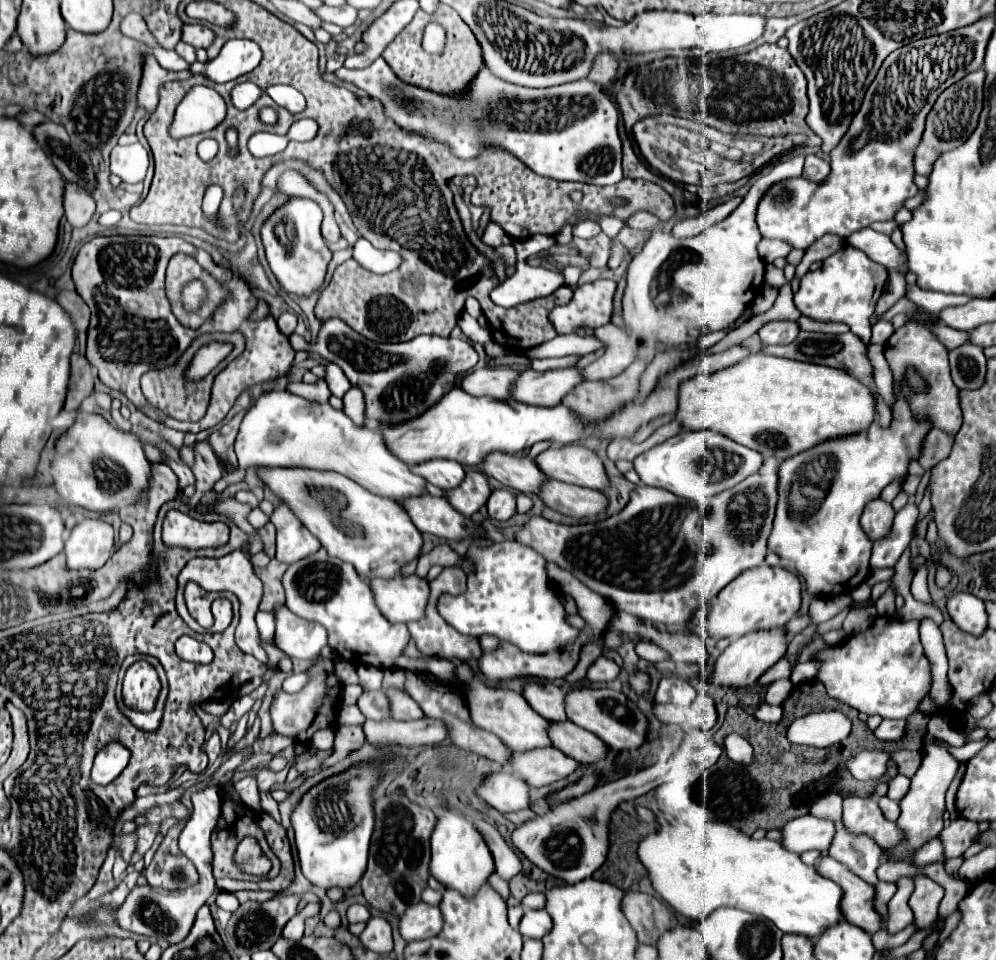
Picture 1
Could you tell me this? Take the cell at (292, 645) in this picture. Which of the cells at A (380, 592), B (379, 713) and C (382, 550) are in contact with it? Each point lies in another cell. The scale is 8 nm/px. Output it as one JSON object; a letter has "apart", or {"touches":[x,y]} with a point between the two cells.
{"A":"apart","B":"apart","C":"apart"}

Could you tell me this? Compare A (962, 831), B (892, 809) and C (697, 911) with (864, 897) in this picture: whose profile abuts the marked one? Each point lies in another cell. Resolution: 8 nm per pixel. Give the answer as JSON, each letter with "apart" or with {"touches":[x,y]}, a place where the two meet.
{"A":"apart","B":"apart","C":{"touches":[835,883]}}

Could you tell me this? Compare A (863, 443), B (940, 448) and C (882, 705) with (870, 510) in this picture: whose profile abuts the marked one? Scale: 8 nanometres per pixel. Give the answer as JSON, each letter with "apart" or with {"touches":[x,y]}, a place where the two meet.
{"A":{"touches":[860,517]},"B":"apart","C":"apart"}

